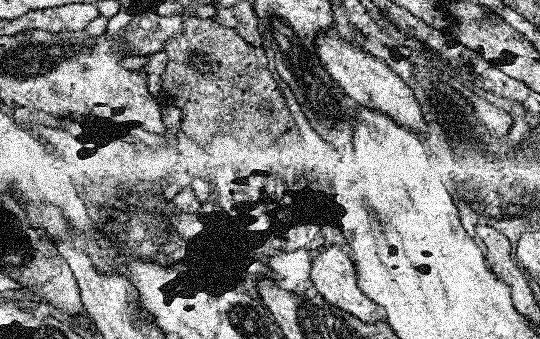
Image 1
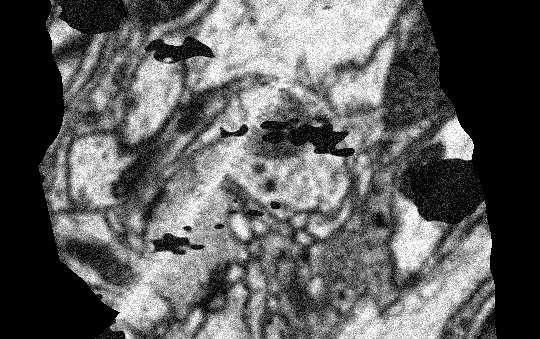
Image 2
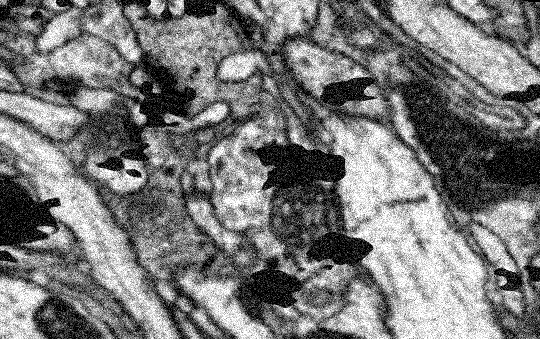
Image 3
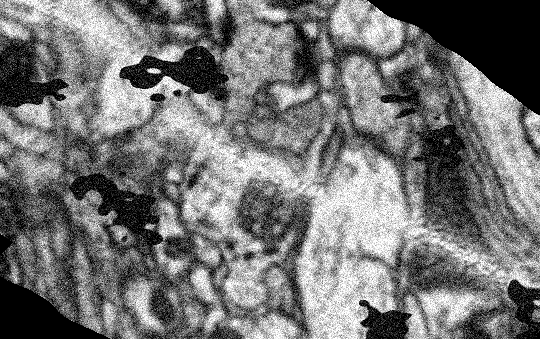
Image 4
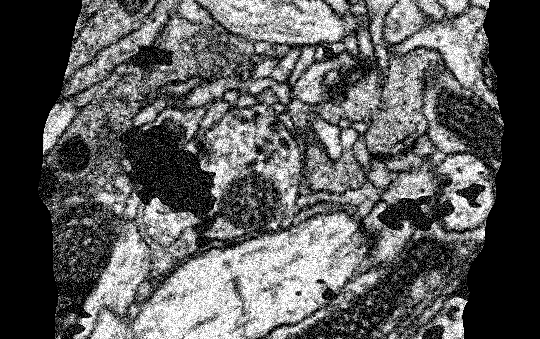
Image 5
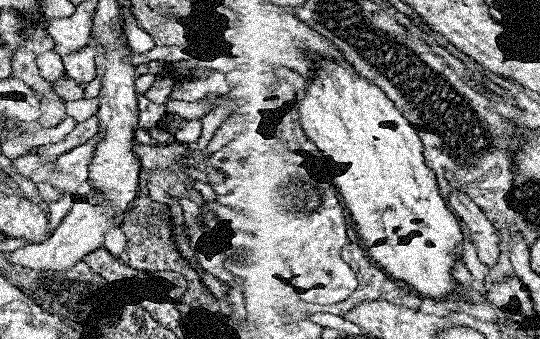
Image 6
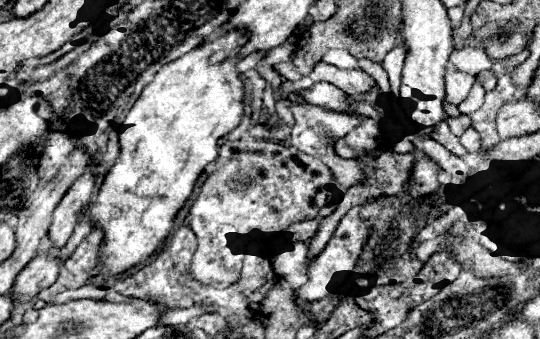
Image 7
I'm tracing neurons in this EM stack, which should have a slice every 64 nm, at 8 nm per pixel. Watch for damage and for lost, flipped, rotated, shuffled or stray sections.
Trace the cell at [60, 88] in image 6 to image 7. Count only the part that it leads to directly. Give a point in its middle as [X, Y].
[477, 97]

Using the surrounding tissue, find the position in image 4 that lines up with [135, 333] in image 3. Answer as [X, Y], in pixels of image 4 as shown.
[43, 267]

